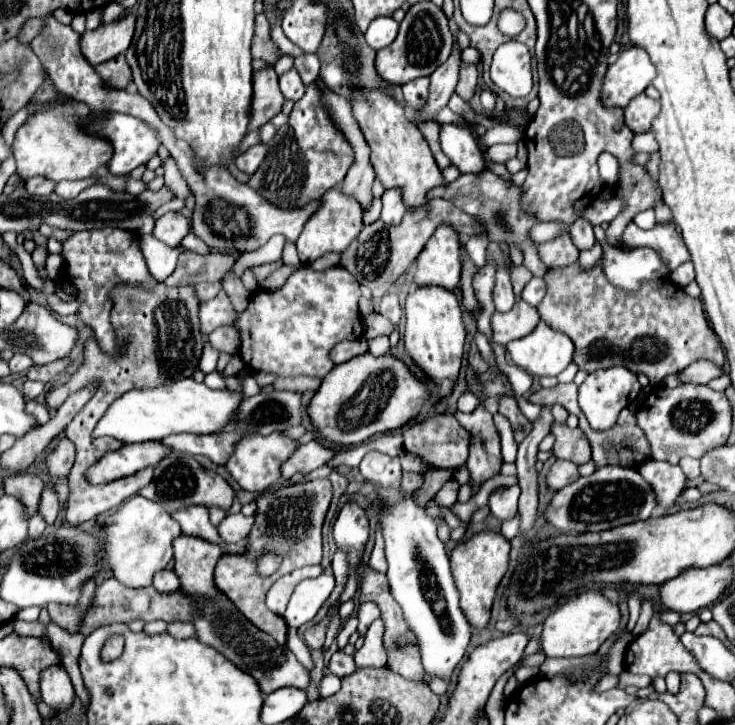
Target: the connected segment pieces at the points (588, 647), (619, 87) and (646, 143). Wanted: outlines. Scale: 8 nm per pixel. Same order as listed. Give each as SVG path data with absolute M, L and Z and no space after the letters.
M578 590L564 604L558 604L544 620L542 650L548 658L574 658L596 654L600 646L620 628L622 612L600 590Z
M630 46L620 52L612 66L608 66L602 86L602 102L606 106L626 108L632 98L646 90L652 78L654 66L648 54L640 46Z
M652 132L634 136L634 140L632 140L632 148L634 148L634 152L654 152L654 150L658 150L658 146L656 146L656 138L654 138Z

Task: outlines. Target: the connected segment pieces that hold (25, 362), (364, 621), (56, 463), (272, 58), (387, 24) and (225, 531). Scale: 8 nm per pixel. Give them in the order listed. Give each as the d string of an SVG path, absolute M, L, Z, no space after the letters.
M14 354L8 364L10 364L10 370L12 370L12 372L24 372L24 370L28 370L34 362L32 362L28 356L24 356L24 354Z
M362 602L358 612L356 612L360 624L358 624L358 632L360 634L366 634L366 630L370 628L370 624L380 618L380 608L376 606L376 602Z
M60 438L58 446L50 454L46 454L44 462L48 466L48 472L54 478L66 478L70 474L70 468L74 464L74 458L76 458L74 444L68 438Z
M264 14L256 16L256 32L252 38L251 54L255 59L266 60L268 64L276 64L280 60L280 48L270 38L270 24Z
M378 16L376 20L372 20L368 30L364 32L366 42L374 50L380 50L380 48L388 46L390 42L394 42L396 34L398 34L398 22L394 18L390 18L390 16Z
M228 514L228 516L218 524L218 532L220 532L220 536L222 536L226 542L246 544L252 526L254 526L254 518L252 518L252 516Z

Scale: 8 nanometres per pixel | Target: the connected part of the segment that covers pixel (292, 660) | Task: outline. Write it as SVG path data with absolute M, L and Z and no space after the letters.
M180 536L174 542L174 572L180 578L180 590L192 598L194 606L194 628L196 640L202 644L218 650L226 660L236 664L242 672L250 674L264 694L270 694L284 686L294 686L304 690L310 682L308 670L296 660L296 656L286 648L280 646L272 636L258 630L232 602L224 592L218 590L214 582L214 568L222 556L218 546L204 542L200 538Z

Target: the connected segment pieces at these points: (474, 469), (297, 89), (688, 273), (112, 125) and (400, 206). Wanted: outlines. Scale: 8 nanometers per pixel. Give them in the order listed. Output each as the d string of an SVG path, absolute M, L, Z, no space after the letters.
M470 364L466 366L466 380L468 380L470 390L478 396L480 404L478 404L478 408L476 408L474 412L470 412L470 414L456 412L454 416L456 416L456 420L458 420L466 430L470 430L472 436L474 436L474 438L472 438L472 452L470 452L470 458L468 458L466 466L468 466L468 472L470 472L470 482L468 482L468 484L472 486L472 494L476 494L476 492L480 490L480 486L482 486L486 480L490 480L490 478L494 478L494 476L500 474L500 468L502 468L504 460L502 460L502 454L500 454L500 436L498 436L498 430L496 430L494 422L492 422L492 414L484 408L484 396L482 396L484 384L478 380L478 374L476 374L476 370L474 370Z
M296 68L280 74L279 87L285 99L298 101L305 94L306 86Z
M684 262L684 264L680 264L680 266L670 274L670 280L672 280L676 286L680 286L680 288L684 288L686 284L690 284L690 282L694 280L692 262Z
M94 114L88 120L88 128L104 138L108 138L114 146L114 156L108 162L108 170L112 174L130 174L134 168L138 166L146 166L148 160L152 156L158 154L158 148L162 146L160 136L156 134L154 128L150 128L144 120L130 116L130 114L110 114L110 116L102 116L102 114Z
M392 188L392 190L386 190L384 196L382 196L382 220L386 224L396 224L400 222L400 218L404 216L406 212L406 204L402 200L402 190L400 188Z

